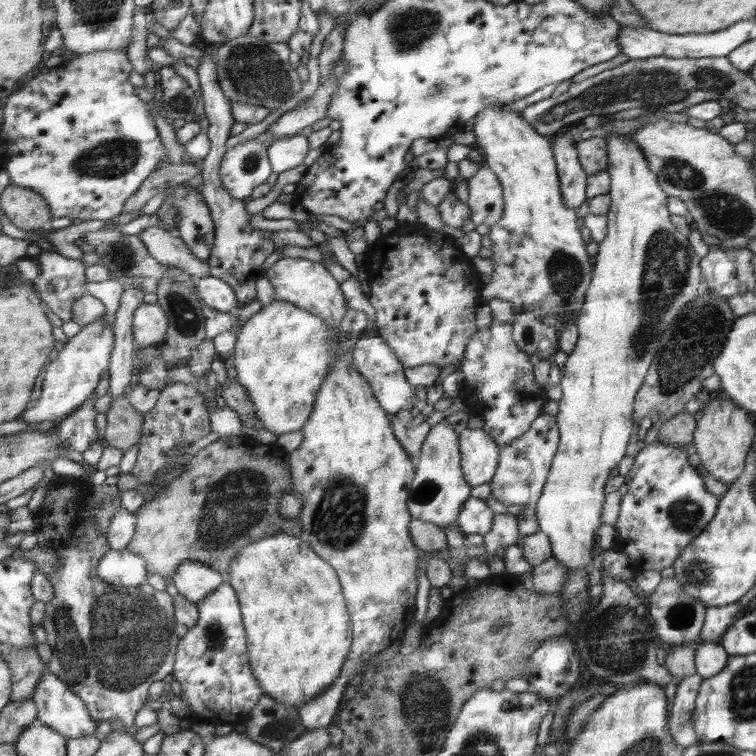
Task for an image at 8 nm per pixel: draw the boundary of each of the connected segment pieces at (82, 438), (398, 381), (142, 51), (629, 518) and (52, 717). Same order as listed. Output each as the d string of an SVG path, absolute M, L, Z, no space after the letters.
M108 372L104 373L95 397L88 399L76 412L57 426L59 437L68 448L85 453L93 444L101 442L98 439L100 428L98 428L96 402L108 394L108 375Z
M370 326L368 332L362 334L360 342L356 343L352 351L355 360L355 371L363 375L371 383L371 390L378 399L384 411L388 414L396 414L400 410L417 410L420 406L414 387L407 382L405 368L398 361L396 355L381 338L378 329Z
M136 7L134 16L135 33L132 33L131 44L127 46L126 50L136 72L142 76L151 70L153 64L147 53L146 15L145 7Z
M660 442L647 444L636 454L632 468L625 476L628 492L622 496L619 515L613 525L616 531L613 550L626 554L635 574L649 570L660 572L675 565L681 552L705 531L716 514L718 496L708 494L704 480L700 478L698 469L692 468L683 447Z
M49 663L45 666L43 677L33 698L39 706L39 720L54 730L59 730L69 739L85 737L92 733L97 734L100 720L90 714L87 702L52 670Z

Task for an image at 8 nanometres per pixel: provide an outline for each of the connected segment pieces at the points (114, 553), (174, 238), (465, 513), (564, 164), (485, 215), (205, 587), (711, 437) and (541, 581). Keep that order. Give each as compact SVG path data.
M108 550L100 563L100 576L111 585L138 587L147 582L147 570L142 556L122 550Z
M151 226L139 231L140 240L160 265L175 266L196 278L206 277L211 269L207 261L196 258L176 233Z
M471 496L463 505L456 523L465 535L484 536L491 529L494 515L485 499Z
M570 134L554 135L551 142L554 148L555 161L562 182L565 203L576 210L586 199L586 185L589 177L581 167L577 146Z
M482 166L472 177L468 180L469 198L467 205L472 211L472 222L478 226L479 224L486 224L491 227L503 218L503 209L506 207L503 198L503 185L498 175L491 168Z
M184 562L171 577L179 594L194 604L198 604L222 584L220 572L200 562Z
M718 396L708 402L693 432L693 445L704 468L718 480L732 484L743 472L751 446L754 444L755 427L748 419L748 412L730 398Z
M554 558L530 570L530 577L536 592L546 596L558 595L567 582L568 574L569 570Z

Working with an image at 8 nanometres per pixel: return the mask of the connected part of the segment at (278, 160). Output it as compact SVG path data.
M302 132L289 137L279 137L270 146L272 170L280 174L298 166L310 149L307 137Z

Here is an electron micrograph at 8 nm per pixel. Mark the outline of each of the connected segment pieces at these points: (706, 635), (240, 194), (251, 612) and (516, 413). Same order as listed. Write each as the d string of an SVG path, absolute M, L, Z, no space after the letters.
M738 601L733 602L731 605L707 607L700 636L693 643L693 646L695 647L703 642L720 642L729 626L739 616L741 609L742 606L739 605Z
M248 139L227 149L219 166L222 186L238 200L244 200L270 176L266 146Z
M284 532L252 542L252 546L246 546L239 553L225 576L239 597L252 674L263 687L264 694L299 709L331 688L342 672L344 658L353 641L350 636L353 633L350 632L352 624L340 592L338 576L330 564L310 550L306 542Z
M504 320L492 321L489 328L480 330L468 342L466 357L458 366L464 377L463 388L458 395L465 398L464 402L476 398L469 404L468 414L482 418L482 430L487 431L500 447L515 442L531 429L532 423L540 417L544 402L548 400L546 390L532 376L528 354L516 346L511 332L512 324L504 324Z

